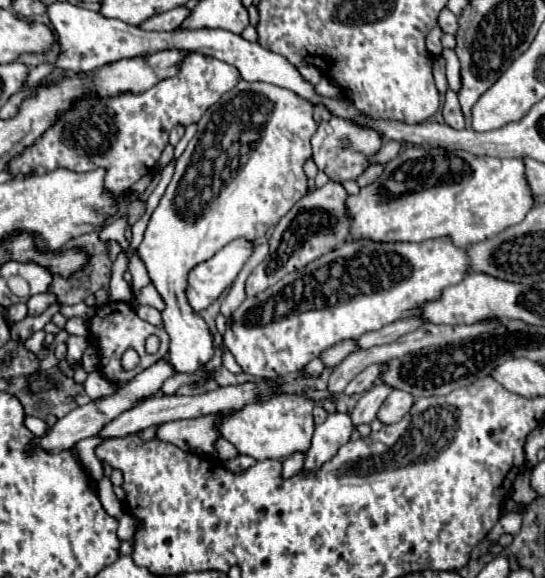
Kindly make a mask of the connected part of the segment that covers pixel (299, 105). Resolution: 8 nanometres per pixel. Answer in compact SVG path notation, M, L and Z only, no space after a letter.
M239 81L237 87L233 87L205 111L197 125L199 129L185 147L183 155L177 159L175 175L167 185L157 209L151 213L145 237L137 247L137 255L145 263L155 289L165 301L161 319L163 329L171 337L169 361L177 373L199 371L205 363L211 361L215 353L215 341L207 323L191 309L185 295L189 271L195 265L211 259L219 249L235 239L247 239L251 243L261 239L267 229L271 229L307 193L307 177L303 173L303 165L307 159L311 159L309 141L317 131L313 105L307 99L289 89L265 85L261 81Z

